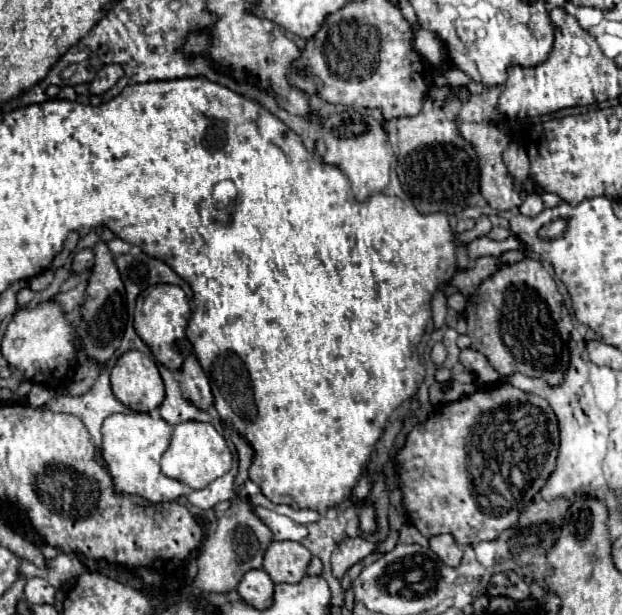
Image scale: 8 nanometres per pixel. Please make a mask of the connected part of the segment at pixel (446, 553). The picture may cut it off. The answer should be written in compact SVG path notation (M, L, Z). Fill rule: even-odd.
M449 533L429 537L429 547L431 547L447 565L459 565L461 557L463 557L461 547L455 543L453 535L449 535Z

